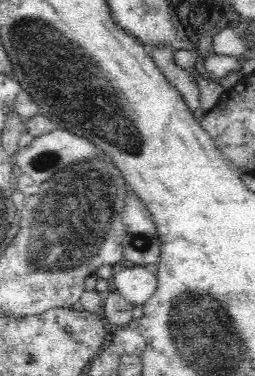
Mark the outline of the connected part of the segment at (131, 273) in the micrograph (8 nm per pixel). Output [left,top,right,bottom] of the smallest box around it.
[111,265,157,306]

